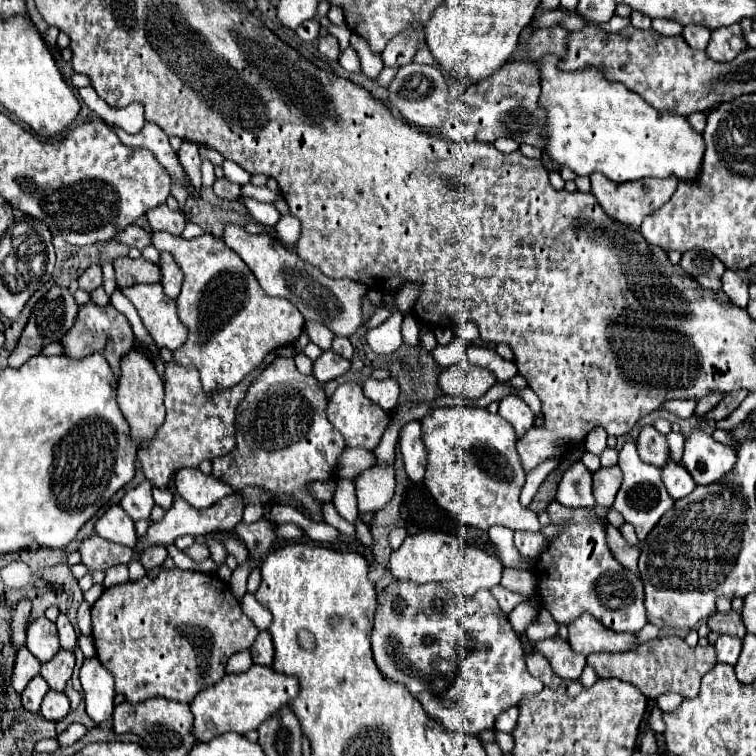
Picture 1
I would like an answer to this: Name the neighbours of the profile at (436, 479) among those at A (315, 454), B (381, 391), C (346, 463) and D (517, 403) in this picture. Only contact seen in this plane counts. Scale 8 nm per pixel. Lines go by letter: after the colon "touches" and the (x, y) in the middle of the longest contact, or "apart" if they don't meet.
A: apart
B: apart
C: apart
D: touches (509, 424)

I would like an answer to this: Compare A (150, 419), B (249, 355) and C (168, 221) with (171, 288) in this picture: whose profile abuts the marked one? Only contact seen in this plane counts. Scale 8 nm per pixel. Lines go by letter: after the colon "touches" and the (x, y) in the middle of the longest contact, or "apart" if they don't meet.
A: apart
B: touches (178, 268)
C: apart

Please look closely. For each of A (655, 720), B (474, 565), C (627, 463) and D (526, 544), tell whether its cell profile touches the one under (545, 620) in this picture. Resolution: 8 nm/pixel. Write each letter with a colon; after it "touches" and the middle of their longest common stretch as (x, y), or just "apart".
A: apart
B: apart
C: apart
D: apart

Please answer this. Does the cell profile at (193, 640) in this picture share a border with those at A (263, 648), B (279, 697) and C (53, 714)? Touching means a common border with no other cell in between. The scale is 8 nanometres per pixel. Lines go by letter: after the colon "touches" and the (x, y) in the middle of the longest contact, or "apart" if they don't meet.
A: touches (254, 640)
B: touches (208, 687)
C: apart

